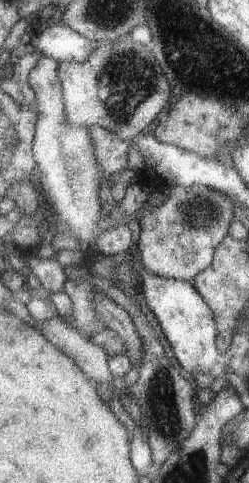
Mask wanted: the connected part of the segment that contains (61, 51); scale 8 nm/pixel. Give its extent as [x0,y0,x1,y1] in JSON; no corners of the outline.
[33,24,93,62]

